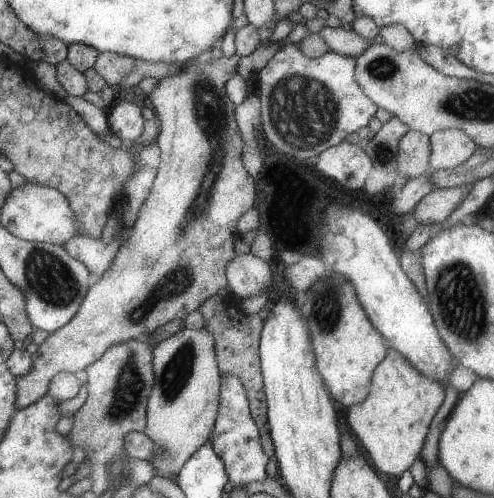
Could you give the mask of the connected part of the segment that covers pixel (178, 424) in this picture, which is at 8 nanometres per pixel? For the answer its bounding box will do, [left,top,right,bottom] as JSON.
[143,328,222,478]

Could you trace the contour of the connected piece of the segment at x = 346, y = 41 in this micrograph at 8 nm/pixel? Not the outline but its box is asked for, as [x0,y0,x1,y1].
[319,27,368,58]

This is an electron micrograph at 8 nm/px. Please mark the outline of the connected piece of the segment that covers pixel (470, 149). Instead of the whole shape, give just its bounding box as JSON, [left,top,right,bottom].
[429,129,478,171]

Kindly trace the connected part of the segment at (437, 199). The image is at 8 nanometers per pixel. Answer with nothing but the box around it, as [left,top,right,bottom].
[415,184,474,227]

